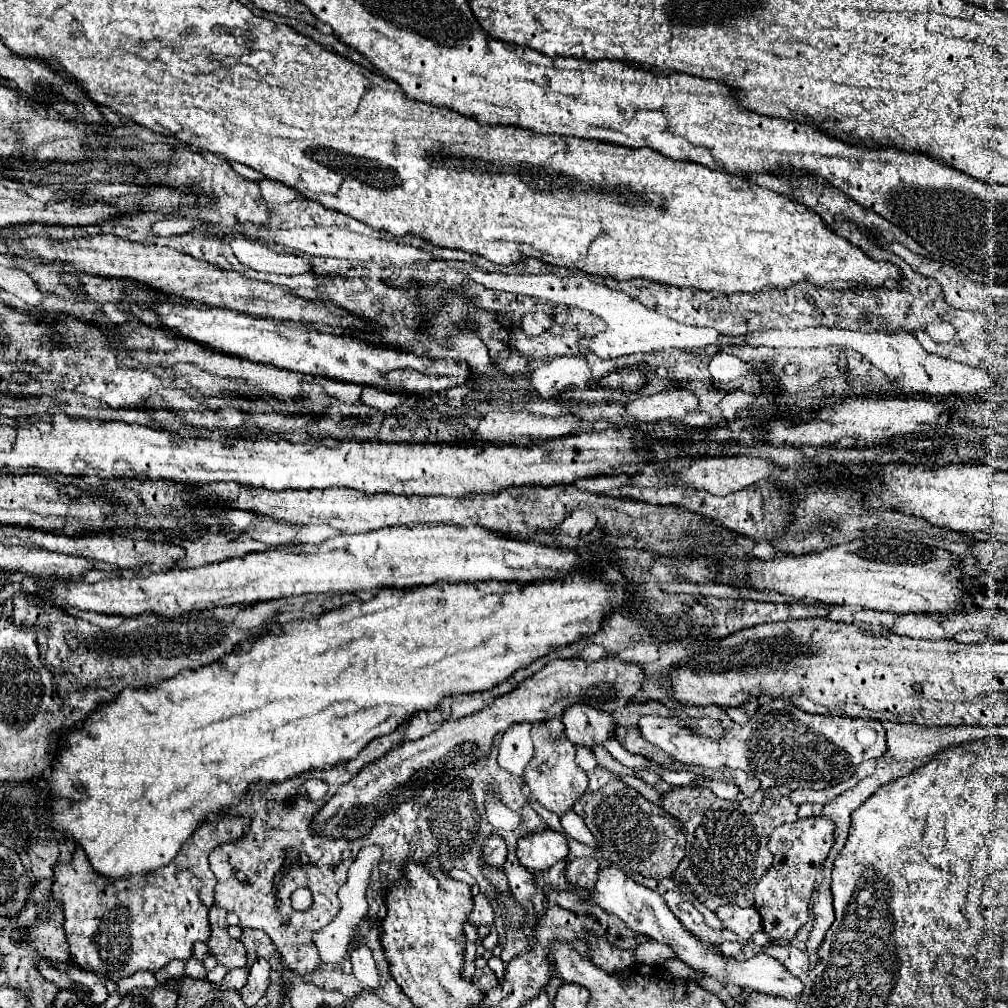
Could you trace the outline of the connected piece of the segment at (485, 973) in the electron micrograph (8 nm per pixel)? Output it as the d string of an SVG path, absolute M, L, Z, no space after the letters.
M483 967L483 969L477 969L477 971L475 971L473 983L475 983L483 993L487 993L489 989L493 989L493 987L495 987L497 977L495 977L495 973L493 973L489 967Z

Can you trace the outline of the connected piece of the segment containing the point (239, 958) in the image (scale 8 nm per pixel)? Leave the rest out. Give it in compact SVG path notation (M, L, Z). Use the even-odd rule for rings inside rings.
M217 905L211 907L211 911L209 911L211 937L207 939L209 953L213 953L217 957L217 963L227 969L243 967L245 965L245 947L239 939L229 937L225 917L227 917L225 909L219 909Z

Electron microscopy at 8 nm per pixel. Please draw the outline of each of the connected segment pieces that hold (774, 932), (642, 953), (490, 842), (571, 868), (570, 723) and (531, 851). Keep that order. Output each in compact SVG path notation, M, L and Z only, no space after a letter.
M809 817L777 827L769 835L767 849L773 853L773 867L755 887L755 909L761 915L763 931L773 939L793 939L809 919L809 903L817 885L817 873L833 847L833 821L827 817Z
M655 939L649 941L641 941L635 947L635 955L637 955L637 963L647 963L647 965L661 965L667 959L675 959L677 955L673 953L673 949L669 949L667 945L657 943Z
M491 835L491 839L487 839L483 843L483 861L497 869L503 869L503 863L505 863L505 857L507 857L507 847L505 847L505 841L499 837L499 835Z
M593 857L573 859L567 865L567 881L585 887L591 893L591 885L595 885L595 869L599 869L599 863Z
M571 705L563 711L563 725L565 735L575 745L593 747L597 743L607 741L613 737L613 721L609 713L599 709L591 709L587 705Z
M553 829L529 833L517 841L517 859L529 871L545 871L567 855L567 837Z

